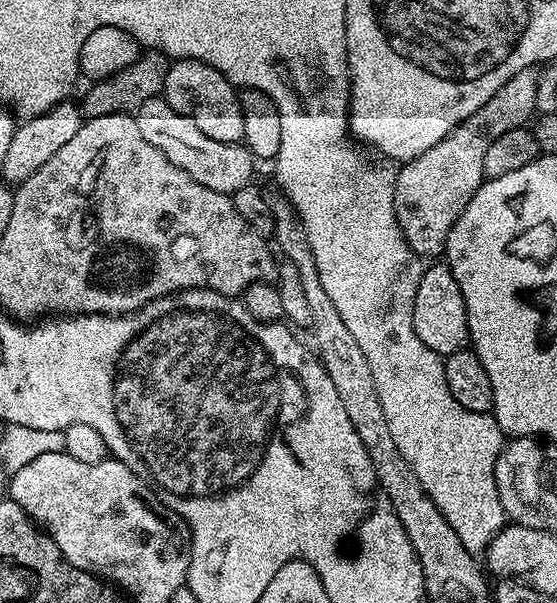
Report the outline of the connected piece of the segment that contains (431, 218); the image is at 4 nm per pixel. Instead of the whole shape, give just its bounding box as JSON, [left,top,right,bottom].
[394,69,539,259]

